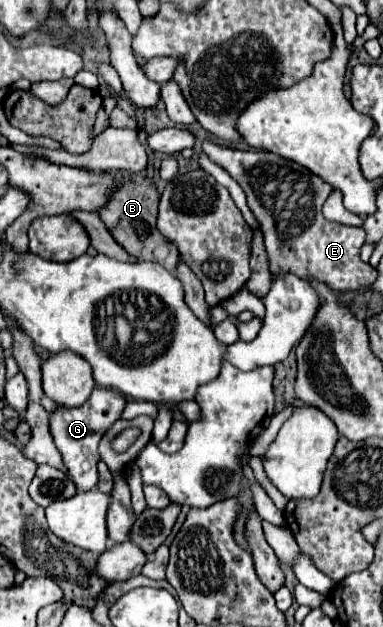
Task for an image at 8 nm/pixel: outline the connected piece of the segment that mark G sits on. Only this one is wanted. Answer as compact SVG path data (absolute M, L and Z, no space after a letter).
M94 389L84 405L74 407L74 409L58 407L58 411L50 417L50 433L54 437L54 445L60 451L62 459L64 459L64 465L68 467L70 479L82 491L88 491L88 489L92 489L98 483L98 471L96 471L96 463L100 461L98 441L104 435L104 431L116 419L120 419L124 403L126 403L126 397L116 393L116 391Z

